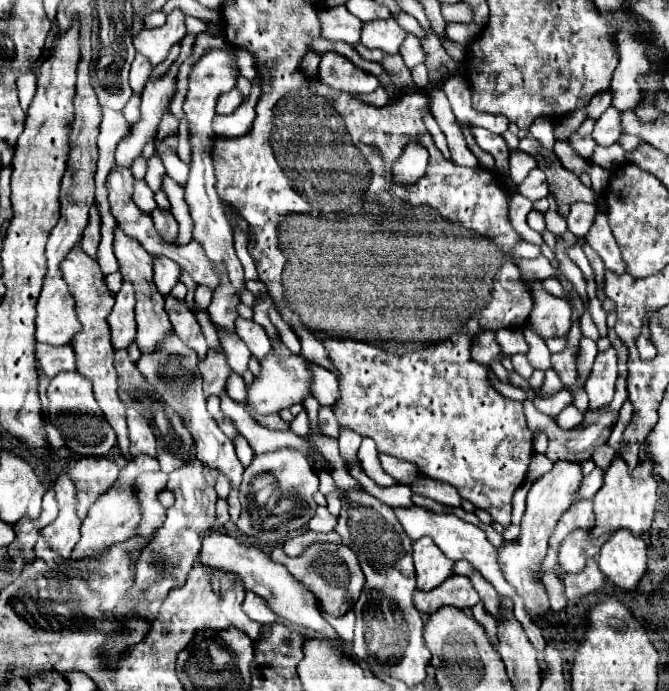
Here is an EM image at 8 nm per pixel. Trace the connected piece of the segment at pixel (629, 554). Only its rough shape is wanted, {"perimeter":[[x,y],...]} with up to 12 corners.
{"perimeter":[[612,534],[598,566],[622,590],[646,574],[646,544]]}

